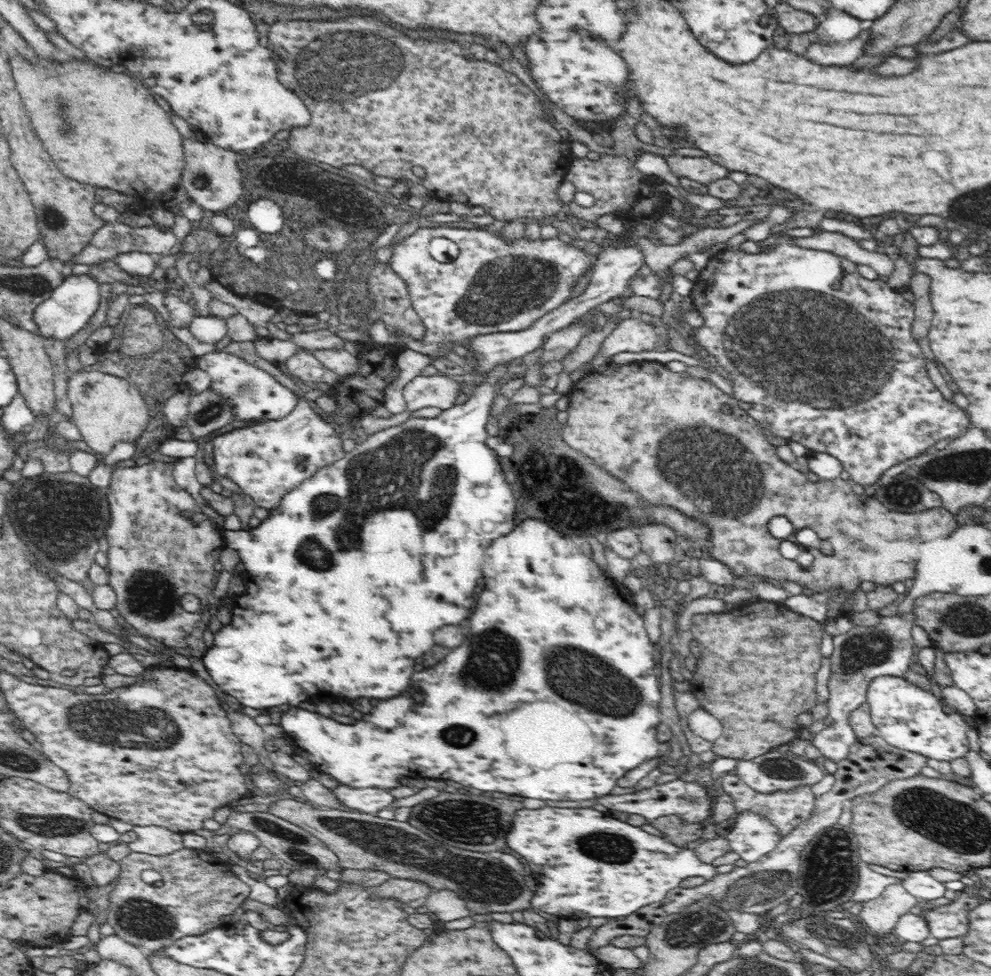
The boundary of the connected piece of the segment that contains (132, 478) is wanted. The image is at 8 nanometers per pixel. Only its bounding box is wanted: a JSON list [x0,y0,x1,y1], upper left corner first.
[106,461,226,648]

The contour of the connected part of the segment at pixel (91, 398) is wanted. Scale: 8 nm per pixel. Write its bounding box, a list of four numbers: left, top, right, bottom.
[68,370,151,457]

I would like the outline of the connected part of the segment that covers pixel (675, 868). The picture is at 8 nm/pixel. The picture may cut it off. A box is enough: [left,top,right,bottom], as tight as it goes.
[505,806,717,921]

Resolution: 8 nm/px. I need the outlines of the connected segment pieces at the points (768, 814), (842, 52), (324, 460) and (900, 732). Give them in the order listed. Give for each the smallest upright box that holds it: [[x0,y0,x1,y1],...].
[[719,773,816,836],[808,27,871,66],[211,396,345,511],[866,676,970,762]]

